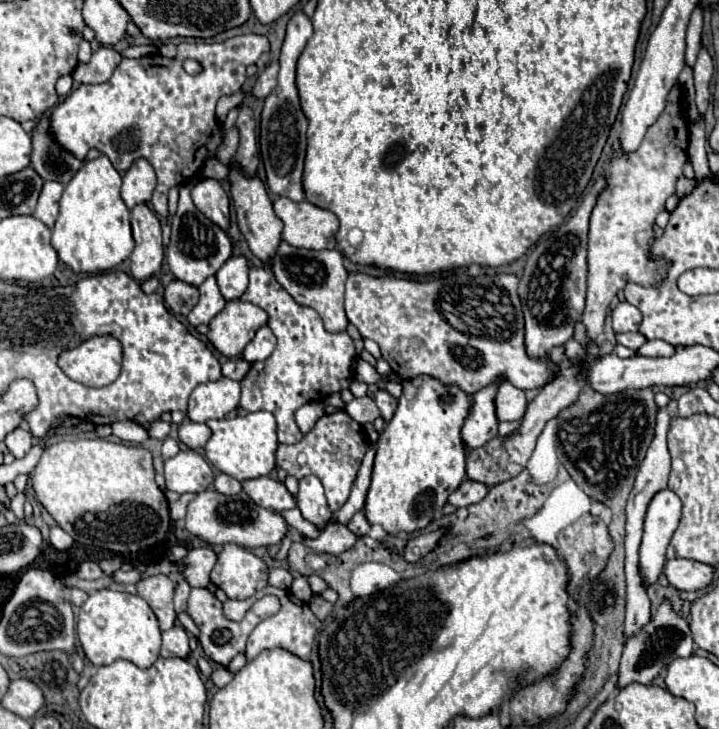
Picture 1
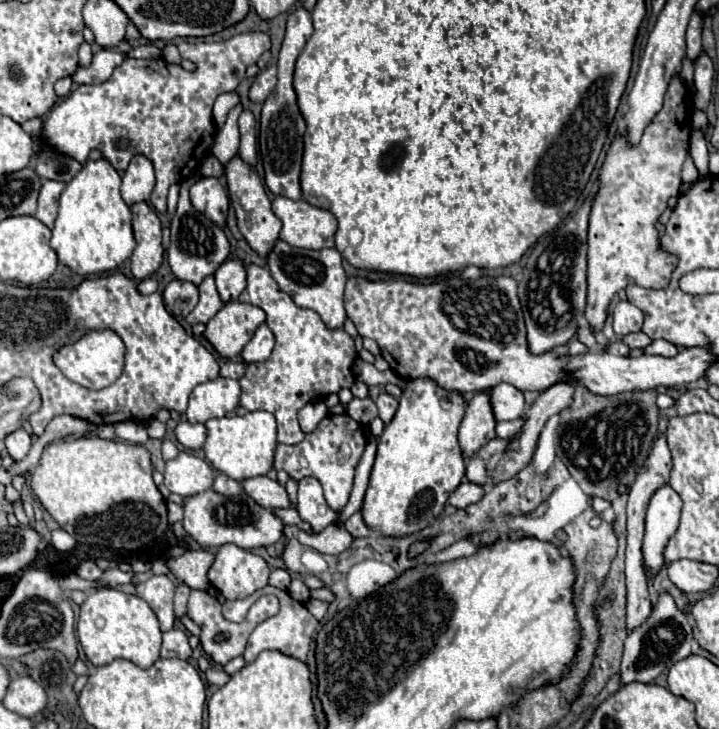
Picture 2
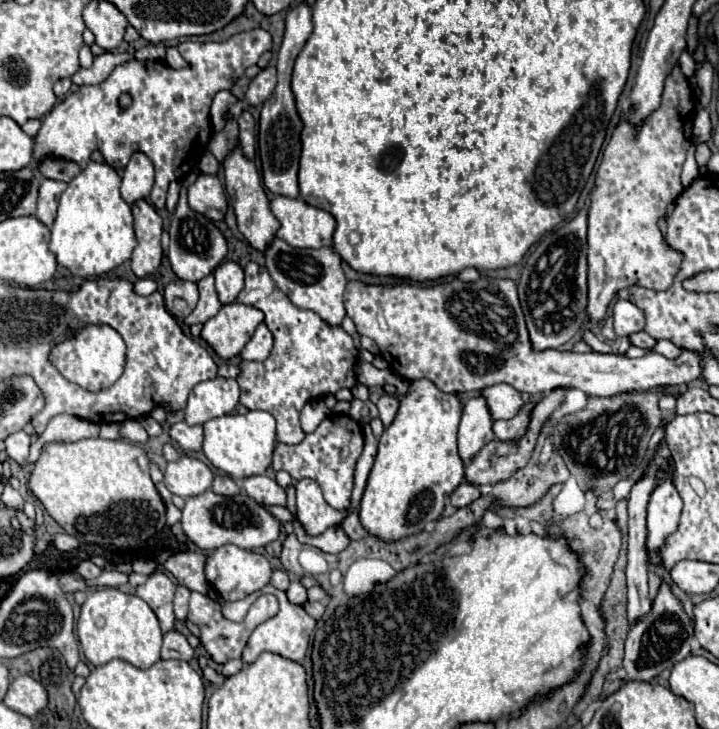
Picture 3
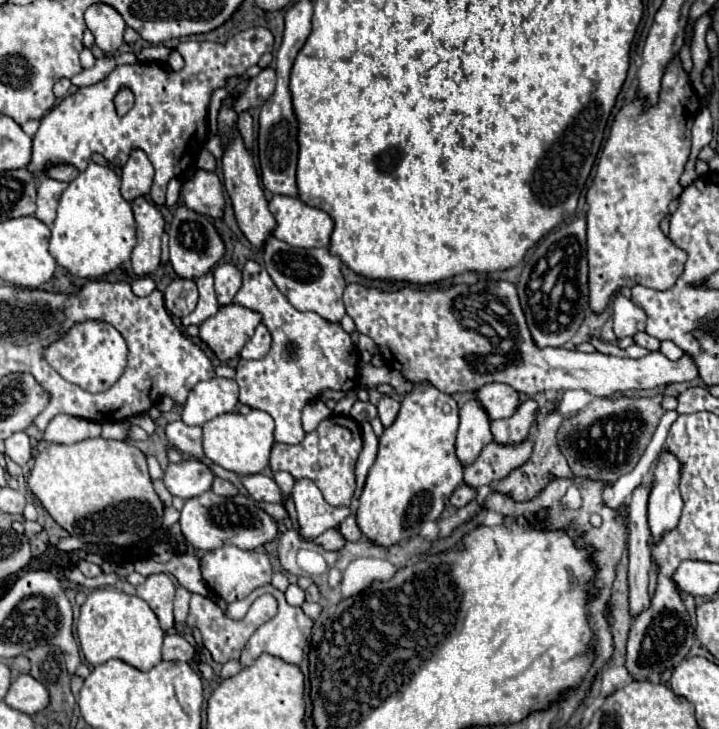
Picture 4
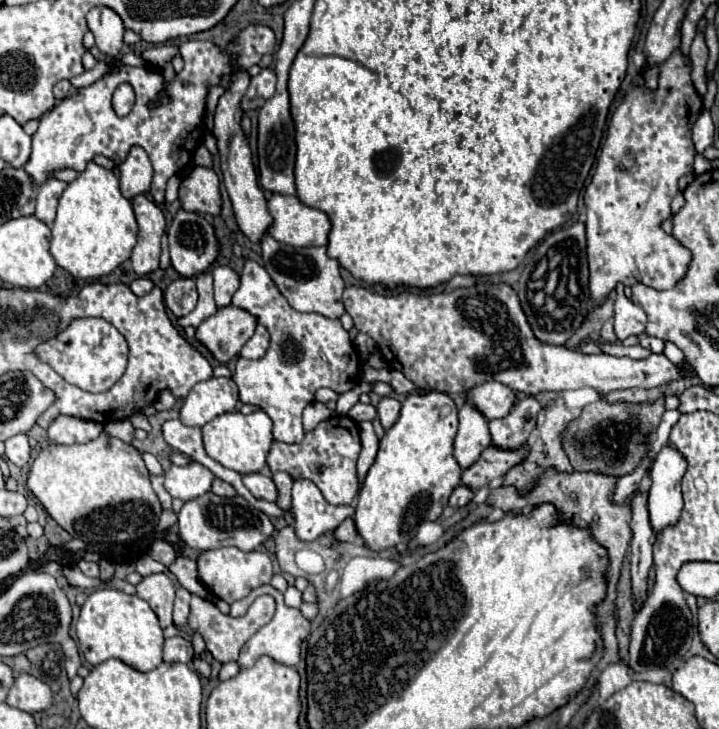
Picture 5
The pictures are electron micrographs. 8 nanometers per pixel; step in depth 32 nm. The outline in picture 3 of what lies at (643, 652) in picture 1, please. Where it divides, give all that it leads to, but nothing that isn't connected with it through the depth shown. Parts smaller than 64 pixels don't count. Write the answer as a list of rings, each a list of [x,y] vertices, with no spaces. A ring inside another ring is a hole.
[[[662,582],[650,612],[644,614],[628,632],[624,654],[624,670],[628,680],[652,680],[660,672],[670,670],[674,664],[678,664],[690,654],[692,640],[694,640],[692,620],[684,612],[680,600],[672,594],[672,588],[666,582]]]

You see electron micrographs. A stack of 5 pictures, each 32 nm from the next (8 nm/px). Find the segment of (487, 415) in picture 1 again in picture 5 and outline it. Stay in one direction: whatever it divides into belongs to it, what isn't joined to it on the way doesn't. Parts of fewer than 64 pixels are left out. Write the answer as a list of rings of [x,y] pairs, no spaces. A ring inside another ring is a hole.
[[[464,404],[458,412],[458,420],[460,426],[454,440],[454,458],[460,468],[466,470],[480,458],[482,450],[490,446],[490,432],[486,430],[488,420],[482,418],[482,414],[478,414],[472,406]]]

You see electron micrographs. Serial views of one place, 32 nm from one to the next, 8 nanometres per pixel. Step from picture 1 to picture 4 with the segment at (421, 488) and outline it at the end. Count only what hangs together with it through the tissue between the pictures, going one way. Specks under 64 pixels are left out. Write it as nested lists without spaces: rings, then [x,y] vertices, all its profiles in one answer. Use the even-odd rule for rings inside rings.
[[[430,384],[414,386],[402,400],[396,422],[384,430],[374,466],[358,498],[356,522],[362,534],[376,546],[408,542],[426,520],[438,520],[448,496],[462,484],[462,464],[454,458],[454,434],[458,430],[458,404],[452,396]]]

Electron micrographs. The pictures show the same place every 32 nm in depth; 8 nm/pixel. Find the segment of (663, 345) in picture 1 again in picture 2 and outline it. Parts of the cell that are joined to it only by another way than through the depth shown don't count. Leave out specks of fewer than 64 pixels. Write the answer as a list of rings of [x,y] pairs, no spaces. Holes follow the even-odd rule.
[[[654,340],[650,346],[644,348],[644,352],[648,354],[660,354],[660,356],[666,356],[666,358],[672,358],[678,354],[678,348],[666,340]]]

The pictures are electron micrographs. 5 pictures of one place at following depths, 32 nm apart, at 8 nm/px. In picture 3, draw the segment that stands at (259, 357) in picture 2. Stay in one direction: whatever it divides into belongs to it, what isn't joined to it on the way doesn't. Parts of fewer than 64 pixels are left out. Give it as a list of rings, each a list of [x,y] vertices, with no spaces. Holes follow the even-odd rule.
[[[260,324],[256,328],[254,336],[250,338],[250,342],[240,352],[240,356],[244,360],[266,360],[270,350],[272,350],[272,334],[270,334],[270,330],[264,324]]]

